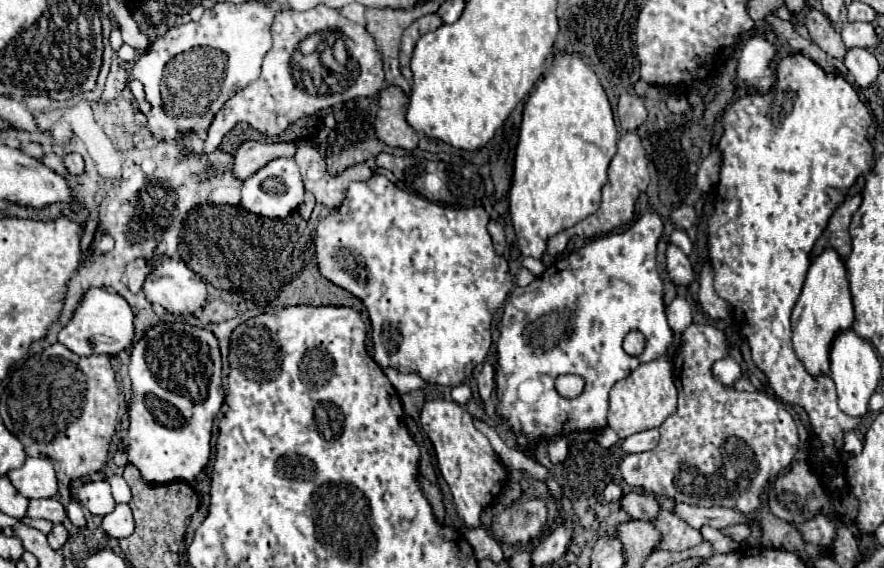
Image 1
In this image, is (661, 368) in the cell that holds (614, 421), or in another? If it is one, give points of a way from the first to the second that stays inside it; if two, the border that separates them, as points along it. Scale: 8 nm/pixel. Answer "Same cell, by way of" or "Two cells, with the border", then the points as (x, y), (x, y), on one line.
Same cell, by way of (623, 420), (632, 409), (643, 403), (656, 390)

